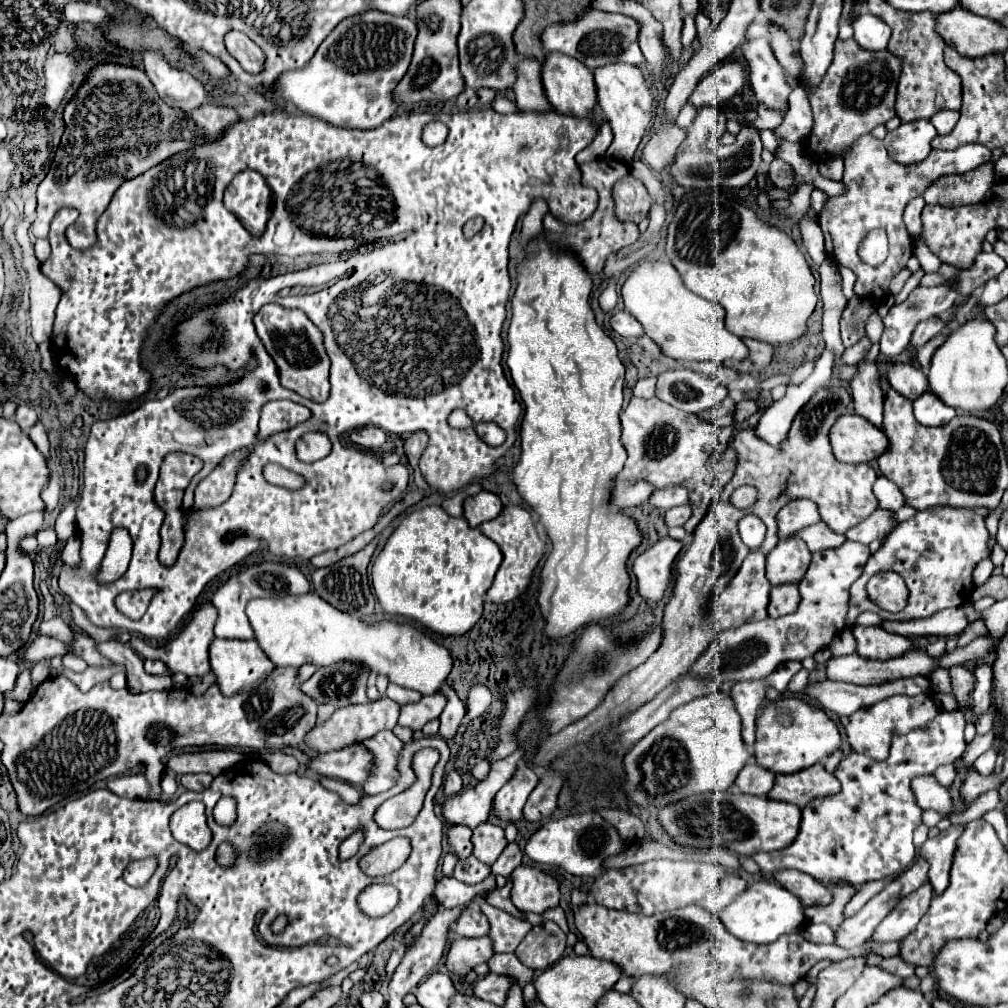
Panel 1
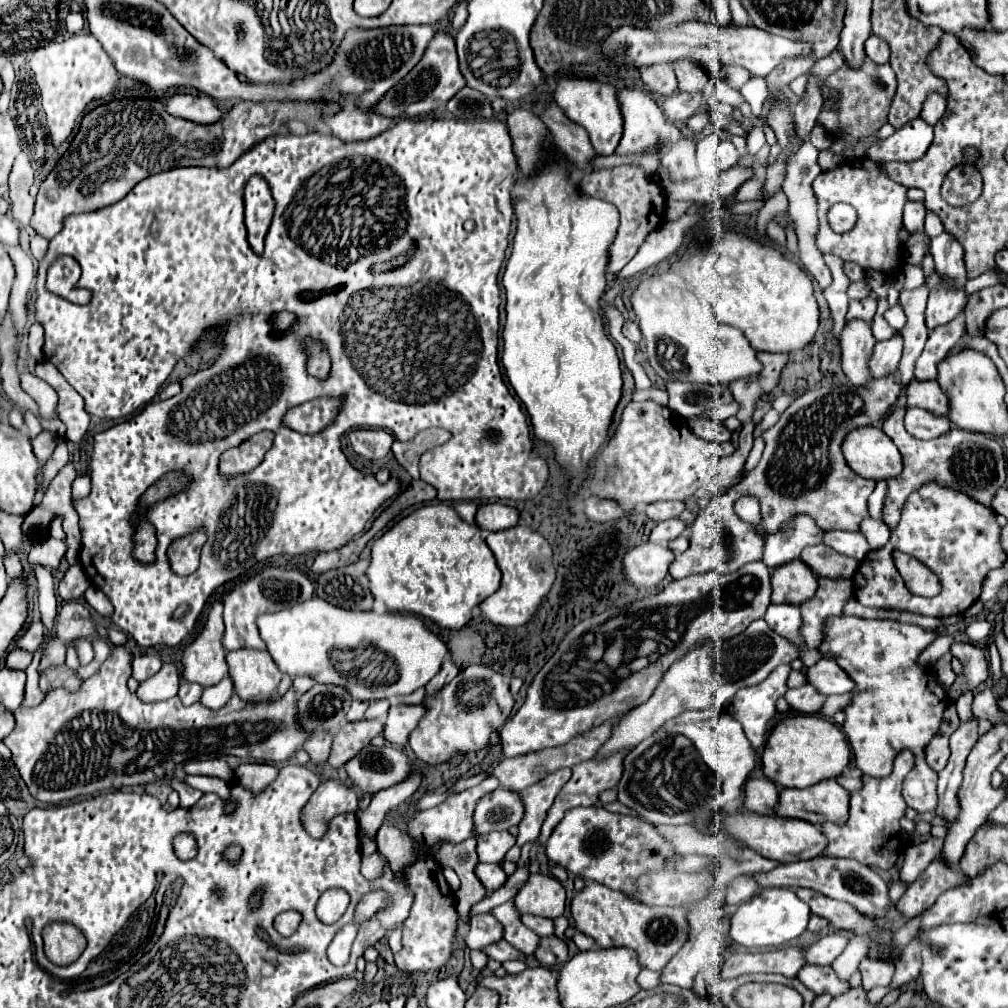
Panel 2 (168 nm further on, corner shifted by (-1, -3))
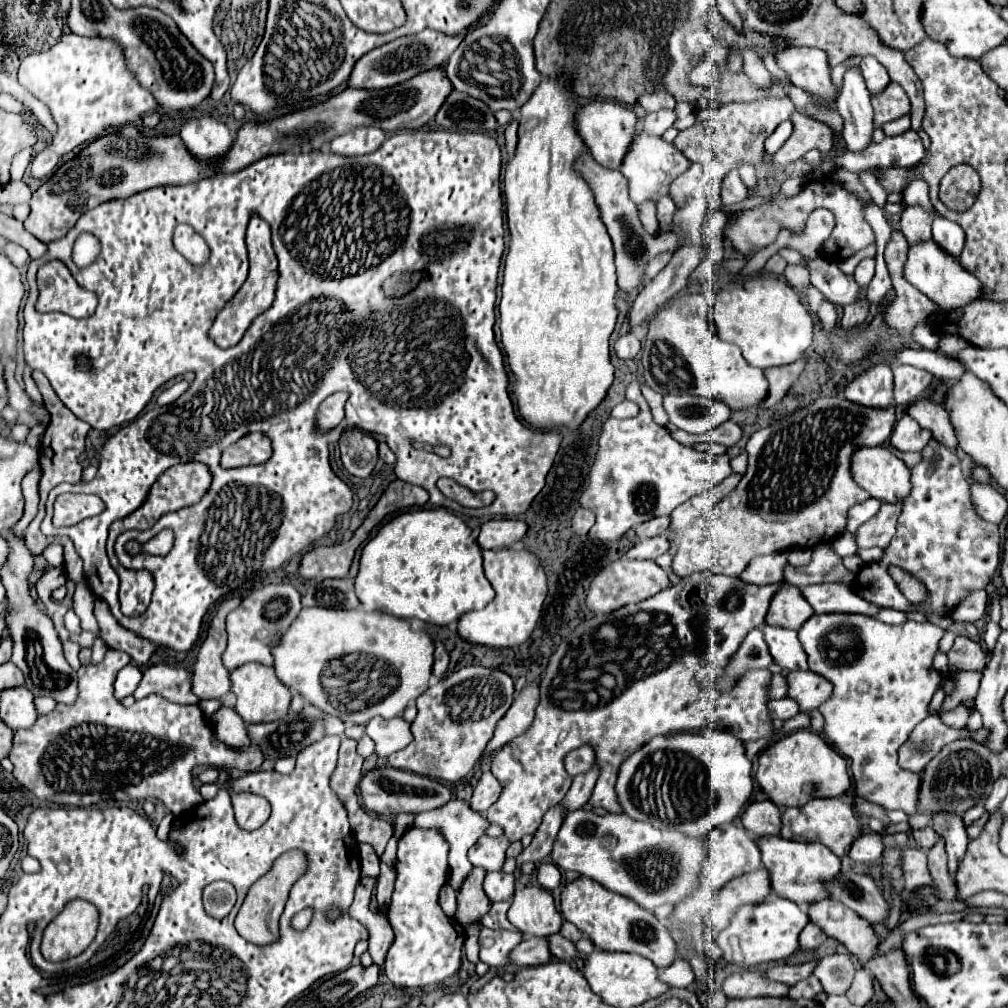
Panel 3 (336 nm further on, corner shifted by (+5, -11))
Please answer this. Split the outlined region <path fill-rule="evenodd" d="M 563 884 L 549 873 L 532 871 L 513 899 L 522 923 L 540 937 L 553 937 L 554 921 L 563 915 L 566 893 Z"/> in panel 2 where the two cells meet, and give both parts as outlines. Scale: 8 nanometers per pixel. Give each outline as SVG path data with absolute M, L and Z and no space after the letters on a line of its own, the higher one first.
M532 871L524 887L513 899L520 915L555 920L563 915L566 893L563 884L549 873Z
M521 915L522 923L528 928L536 932L540 937L553 937L554 921L541 916Z

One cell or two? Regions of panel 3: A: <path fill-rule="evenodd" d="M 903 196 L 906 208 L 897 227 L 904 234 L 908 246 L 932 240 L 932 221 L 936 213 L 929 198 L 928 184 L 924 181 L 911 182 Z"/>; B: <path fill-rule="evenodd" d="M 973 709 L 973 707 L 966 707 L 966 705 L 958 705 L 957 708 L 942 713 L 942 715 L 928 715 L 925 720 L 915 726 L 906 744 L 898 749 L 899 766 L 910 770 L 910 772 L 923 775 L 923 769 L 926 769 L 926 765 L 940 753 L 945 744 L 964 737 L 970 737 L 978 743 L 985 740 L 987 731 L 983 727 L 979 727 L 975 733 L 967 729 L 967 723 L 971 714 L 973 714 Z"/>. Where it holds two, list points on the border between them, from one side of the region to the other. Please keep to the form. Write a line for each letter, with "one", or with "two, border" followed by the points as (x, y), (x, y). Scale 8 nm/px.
A: two, border (906, 206), (921, 207), (933, 212)
B: two, border (940, 715), (940, 719), (951, 727), (966, 728)

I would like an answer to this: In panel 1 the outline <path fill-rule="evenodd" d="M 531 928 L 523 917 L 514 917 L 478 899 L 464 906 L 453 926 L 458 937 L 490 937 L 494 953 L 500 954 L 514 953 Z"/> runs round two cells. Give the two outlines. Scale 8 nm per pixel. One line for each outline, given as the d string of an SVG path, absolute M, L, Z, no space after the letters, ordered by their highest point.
M476 899L469 902L460 911L455 919L453 930L455 936L465 938L475 938L488 936L488 919L480 908L481 901Z
M481 901L480 908L488 919L488 937L491 939L494 953L514 953L532 925L523 917L514 917L484 901Z

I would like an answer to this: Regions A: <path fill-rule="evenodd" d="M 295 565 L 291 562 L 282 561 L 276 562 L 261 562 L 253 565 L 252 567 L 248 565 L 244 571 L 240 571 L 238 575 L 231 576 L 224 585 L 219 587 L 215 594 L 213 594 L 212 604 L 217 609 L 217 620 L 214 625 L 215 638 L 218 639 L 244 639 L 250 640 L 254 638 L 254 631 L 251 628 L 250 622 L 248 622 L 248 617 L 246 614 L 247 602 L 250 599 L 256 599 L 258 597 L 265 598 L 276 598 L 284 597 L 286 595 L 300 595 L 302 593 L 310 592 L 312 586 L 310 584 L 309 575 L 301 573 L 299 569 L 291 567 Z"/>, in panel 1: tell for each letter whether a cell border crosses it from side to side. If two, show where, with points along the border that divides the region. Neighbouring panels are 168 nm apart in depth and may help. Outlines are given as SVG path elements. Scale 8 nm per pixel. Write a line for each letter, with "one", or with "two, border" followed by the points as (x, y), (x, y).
A: one

